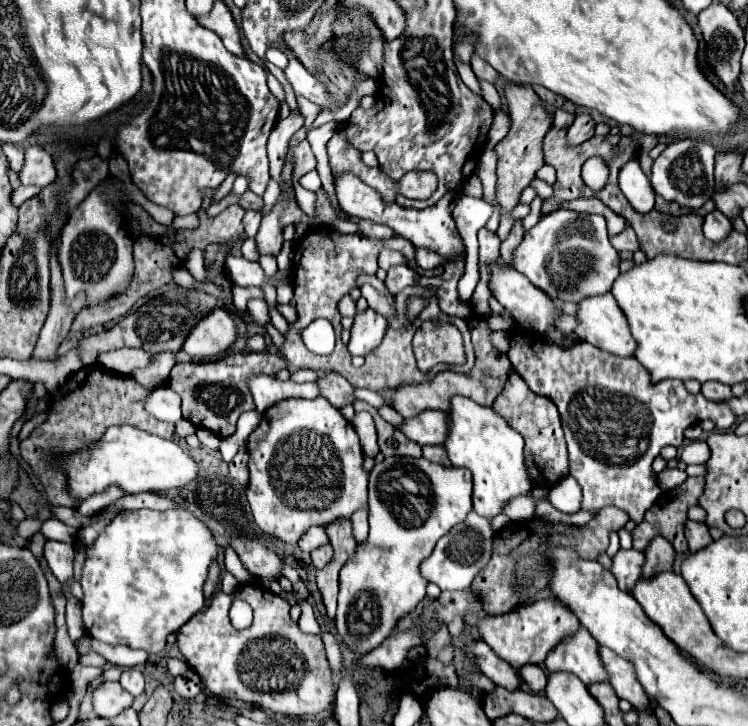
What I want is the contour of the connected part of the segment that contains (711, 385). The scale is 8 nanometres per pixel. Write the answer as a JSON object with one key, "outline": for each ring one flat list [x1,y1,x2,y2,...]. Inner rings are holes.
{"outline":[[708,381,708,383,702,383,702,395,706,399,712,399,712,401,726,401,728,397,732,397,732,391,724,383]]}

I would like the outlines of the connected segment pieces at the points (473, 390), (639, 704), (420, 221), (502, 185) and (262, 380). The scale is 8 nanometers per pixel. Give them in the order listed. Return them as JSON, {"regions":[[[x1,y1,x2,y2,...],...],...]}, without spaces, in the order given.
{"regions":[[[470,319,470,333,472,333,472,345,474,345,474,353,476,353,476,363,472,367,470,373,456,373,456,371,440,371,436,373,436,377,432,381,426,383,416,383,416,385,400,385,396,389,392,389,390,395,390,405,402,415,402,417,414,417,424,409,440,409,440,411,448,411,450,407,450,397,452,395,464,395,470,397,472,401,490,407,492,401,500,395,508,373,512,371,512,365,508,361,508,357,500,351,496,351,490,345,490,329,486,325,484,319]],[[600,647,598,649,600,659,604,663,604,669,608,669,608,683,614,687,616,695,620,699,630,701,636,709,642,709,646,705,650,705,648,695,644,693,642,685,636,681,632,665,624,659,620,659,614,651]],[[342,173,340,177,336,177,334,185,336,185,338,203,340,203,340,207,348,215,354,215,354,217,360,217,360,219,370,219,374,223,388,225,396,235,412,241,418,247,432,249,432,251,440,253,444,259,458,259,458,257,464,257,466,255,464,253,464,243,462,243,462,239,458,235,458,229,456,229,456,223,452,219,452,209,454,209,454,203,456,203,458,197,446,195,438,205,418,211,418,209,404,209,404,207,400,207,396,203,386,203,380,197,380,193,376,193,372,187,368,187,366,183,362,183,352,173]],[[506,85,504,89,506,101,508,101,508,115,510,115,510,131,508,135,494,147,498,155,498,167,496,167,496,203,500,207,500,227,498,237,504,241,516,223,516,219,510,215,512,209,520,203,520,193,532,183,536,177,536,171,544,165,542,159,542,139,546,131,552,127,552,115,544,111,540,105,538,95,532,91,530,85]],[[252,375,248,379,248,385,254,397,254,405,260,413,264,413,270,405,288,397,314,399,320,395,316,383,294,383,292,379,280,381,274,375]]]}

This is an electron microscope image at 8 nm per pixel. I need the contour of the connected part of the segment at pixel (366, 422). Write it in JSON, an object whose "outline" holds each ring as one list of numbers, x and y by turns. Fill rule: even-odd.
{"outline":[[356,413,356,417,352,419,352,425,360,437,360,445,364,455,374,457,378,453,378,443,376,443,376,429,374,429,374,421,370,413]]}

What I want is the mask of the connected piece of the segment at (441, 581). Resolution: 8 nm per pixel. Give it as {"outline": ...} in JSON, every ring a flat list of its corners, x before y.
{"outline":[[470,511,466,521,456,525,456,529,452,529,438,541,432,555,422,563,420,571,430,583,436,583,442,591,466,589,472,585,474,577,488,565,492,555,492,541,494,529,490,525,490,519,484,519,476,511]]}

